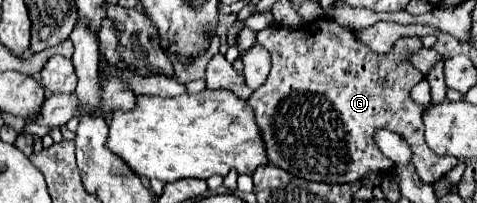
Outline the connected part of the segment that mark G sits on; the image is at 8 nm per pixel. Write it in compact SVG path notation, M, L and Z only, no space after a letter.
M321 17L299 29L285 29L279 25L267 27L257 33L255 43L271 53L273 67L265 85L251 93L249 105L253 107L255 121L265 141L269 163L275 167L285 169L295 177L323 183L355 183L371 169L387 173L391 169L391 161L373 141L373 133L379 127L393 129L411 143L413 163L425 183L439 181L459 163L457 157L439 157L423 141L425 107L415 103L409 95L411 89L425 79L425 75L411 65L411 57L423 49L419 37L401 37L389 53L381 55L359 41L351 27L339 25L329 17Z

